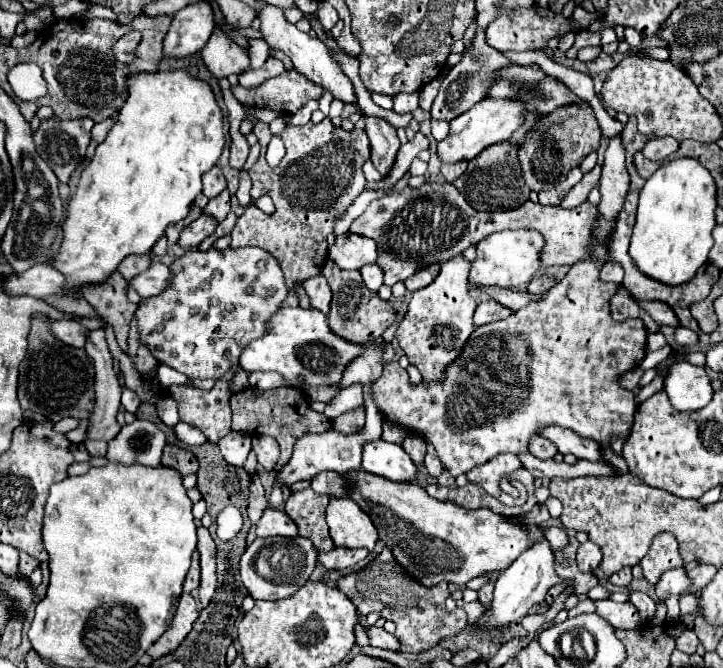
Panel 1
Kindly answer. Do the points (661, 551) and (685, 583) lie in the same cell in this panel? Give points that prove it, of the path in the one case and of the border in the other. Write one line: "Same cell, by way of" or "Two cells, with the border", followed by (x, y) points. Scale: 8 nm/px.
Two cells, with the border (654, 585), (657, 584), (657, 582), (659, 582), (661, 576), (665, 572), (668, 572), (669, 570), (675, 568), (683, 567)

